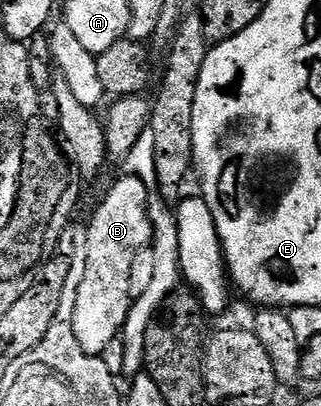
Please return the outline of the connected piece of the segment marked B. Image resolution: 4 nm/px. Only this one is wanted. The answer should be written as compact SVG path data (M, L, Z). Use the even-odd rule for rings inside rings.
M130 174L123 177L107 192L87 228L85 282L77 292L77 310L73 312L73 330L81 350L98 356L122 333L133 297L129 278L133 260L152 243L153 225L147 209L148 185Z

